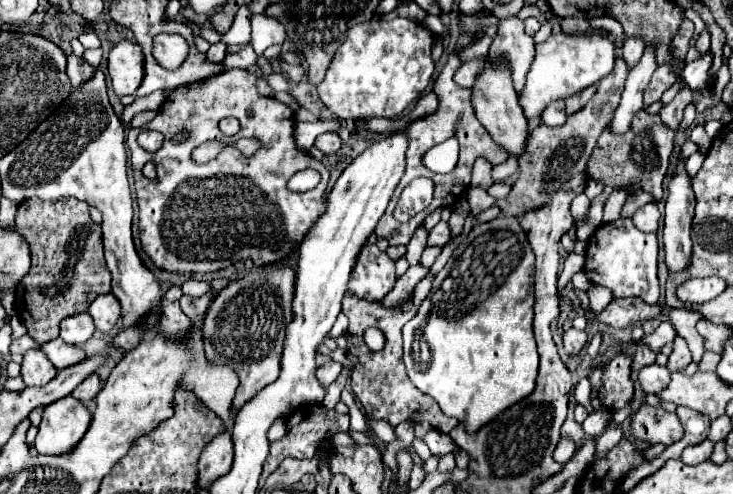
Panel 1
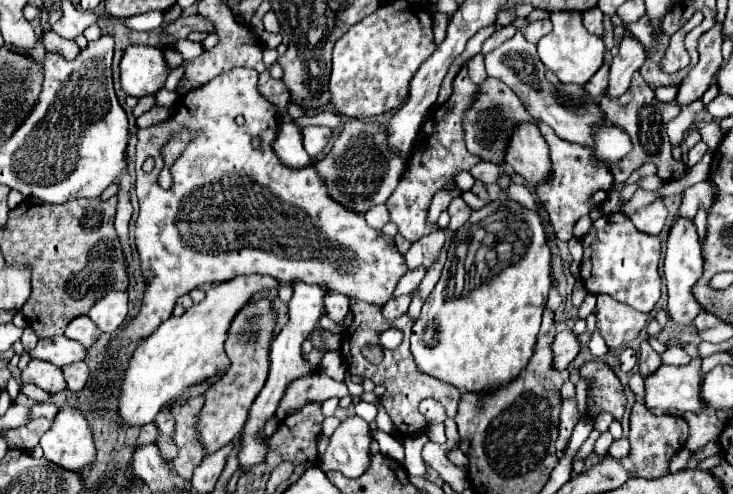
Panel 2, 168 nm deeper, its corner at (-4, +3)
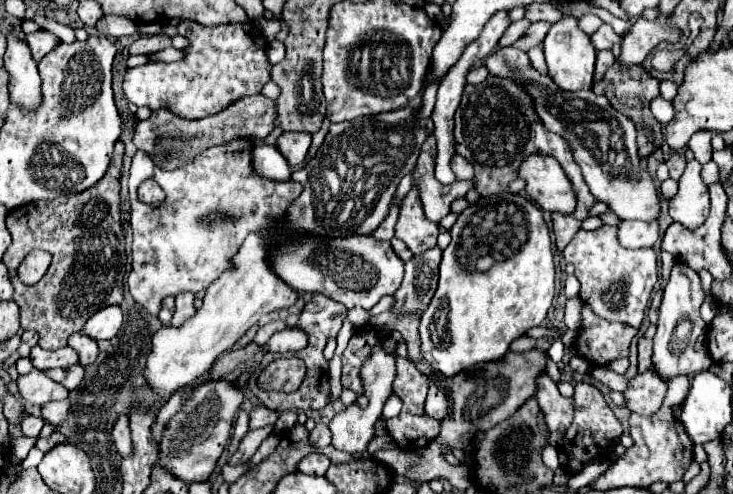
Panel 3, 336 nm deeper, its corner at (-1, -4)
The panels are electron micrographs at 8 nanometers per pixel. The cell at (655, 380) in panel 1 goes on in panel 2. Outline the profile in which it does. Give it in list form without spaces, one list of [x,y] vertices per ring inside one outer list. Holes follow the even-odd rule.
[[[641,342],[641,352],[639,352],[639,372],[641,376],[651,376],[653,372],[659,370],[659,366],[663,364],[661,356],[649,346],[649,342]]]

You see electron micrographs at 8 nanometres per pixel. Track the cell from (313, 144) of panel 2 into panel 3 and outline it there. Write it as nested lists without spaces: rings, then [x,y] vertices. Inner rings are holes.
[[[282,133],[276,141],[276,149],[282,153],[282,157],[288,161],[290,167],[300,167],[306,159],[308,147],[312,137],[302,133]]]

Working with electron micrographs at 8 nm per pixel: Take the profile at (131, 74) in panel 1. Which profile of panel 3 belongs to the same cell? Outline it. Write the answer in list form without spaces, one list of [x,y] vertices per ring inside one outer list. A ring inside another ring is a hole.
[[[180,21],[178,33],[190,43],[184,49],[182,61],[146,63],[126,71],[124,93],[130,103],[150,107],[152,111],[166,107],[182,119],[202,119],[228,109],[244,97],[258,95],[270,81],[272,65],[266,55],[266,39],[254,23],[202,27]]]

